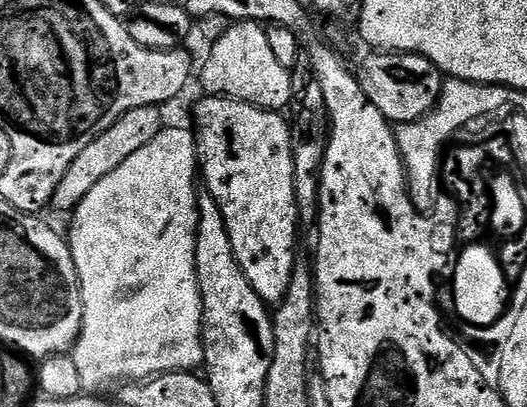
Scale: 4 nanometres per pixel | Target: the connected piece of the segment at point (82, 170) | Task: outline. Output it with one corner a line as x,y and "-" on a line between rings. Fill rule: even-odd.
158,106
134,108
122,115
117,122
110,124
110,128
106,128
106,132
102,132
93,142
86,144
86,149
78,155
78,160
74,160
74,164
66,172
62,184
58,184
54,206
68,212
75,211
87,198
90,188
98,184
98,180
110,176
110,172
114,172
118,164
124,163
129,156
134,156
134,152
138,152
138,148
150,144
150,140
158,136
158,132
162,129
160,113
162,110

